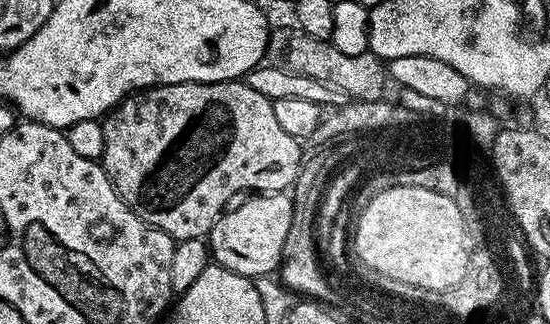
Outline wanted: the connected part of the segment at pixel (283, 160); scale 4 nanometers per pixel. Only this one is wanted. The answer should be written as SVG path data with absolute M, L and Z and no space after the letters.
M228 81L225 83L160 83L154 87L140 89L127 96L118 107L114 108L102 120L105 133L105 153L101 160L103 168L111 178L111 183L117 189L117 193L138 213L149 225L161 229L166 235L178 241L181 239L203 239L210 236L215 223L223 214L225 208L232 202L234 195L242 196L244 193L283 193L294 184L299 175L299 169L305 156L301 148L300 140L295 139L281 124L277 122L277 113L272 100L261 97L254 89L249 89L246 81Z

